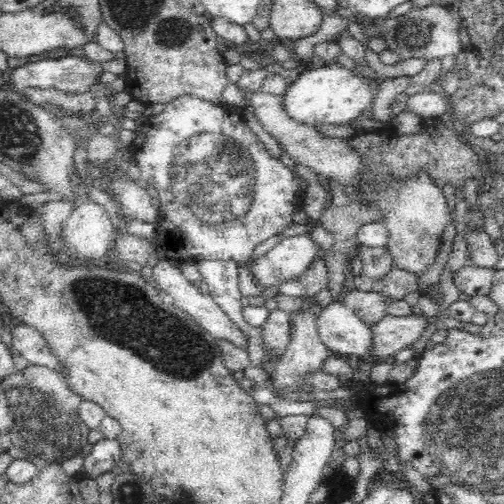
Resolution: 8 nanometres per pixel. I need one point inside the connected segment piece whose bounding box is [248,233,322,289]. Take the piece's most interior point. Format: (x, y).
(290, 258)

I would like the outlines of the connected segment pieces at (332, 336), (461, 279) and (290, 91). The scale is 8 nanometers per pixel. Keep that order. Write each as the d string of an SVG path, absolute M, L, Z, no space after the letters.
M339 301L320 312L317 332L322 343L332 352L352 358L373 355L373 334L370 326L363 324L352 309Z
M464 265L458 270L454 270L454 284L468 296L490 295L492 288L492 278L495 269L478 268L472 265Z
M325 64L316 69L303 69L302 74L286 85L284 108L290 118L300 123L346 125L370 108L376 97L376 80L368 82L354 70L339 64Z

